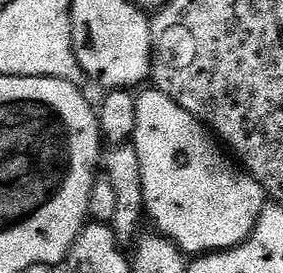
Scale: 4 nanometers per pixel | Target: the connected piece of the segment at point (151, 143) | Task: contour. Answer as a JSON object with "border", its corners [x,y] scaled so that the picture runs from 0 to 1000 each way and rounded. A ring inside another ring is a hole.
{"border":[[[523,322],[509,337],[481,363],[488,454],[473,531],[488,601],[502,601],[519,810],[537,810],[562,853],[664,938],[852,901],[898,850],[933,769],[933,692],[795,560],[749,480],[657,396],[615,381],[569,330]]]}

